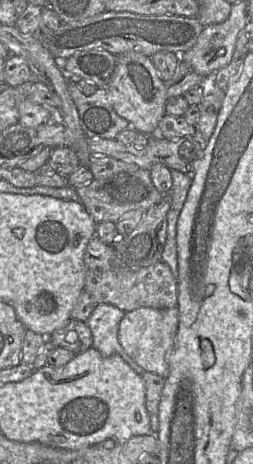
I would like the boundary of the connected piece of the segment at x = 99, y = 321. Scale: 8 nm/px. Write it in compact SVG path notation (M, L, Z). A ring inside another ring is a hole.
M97 304L86 321L92 333L92 348L103 356L119 355L128 364L136 364L118 340L119 323L125 311L110 304Z

